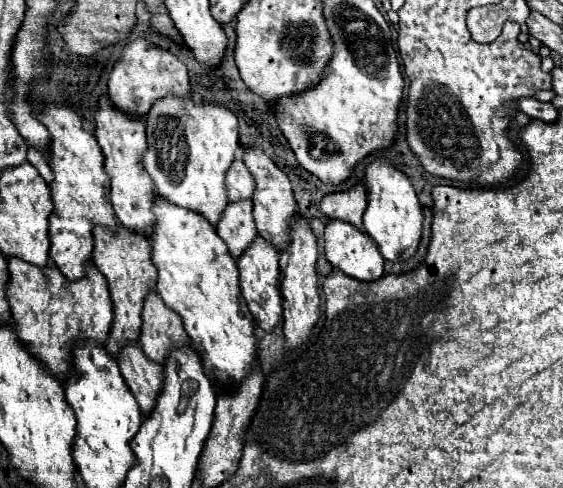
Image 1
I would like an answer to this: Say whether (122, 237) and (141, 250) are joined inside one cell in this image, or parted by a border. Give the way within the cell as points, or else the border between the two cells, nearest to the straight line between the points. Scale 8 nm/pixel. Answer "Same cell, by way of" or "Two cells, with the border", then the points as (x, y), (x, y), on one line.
Same cell, by way of (134, 239)

